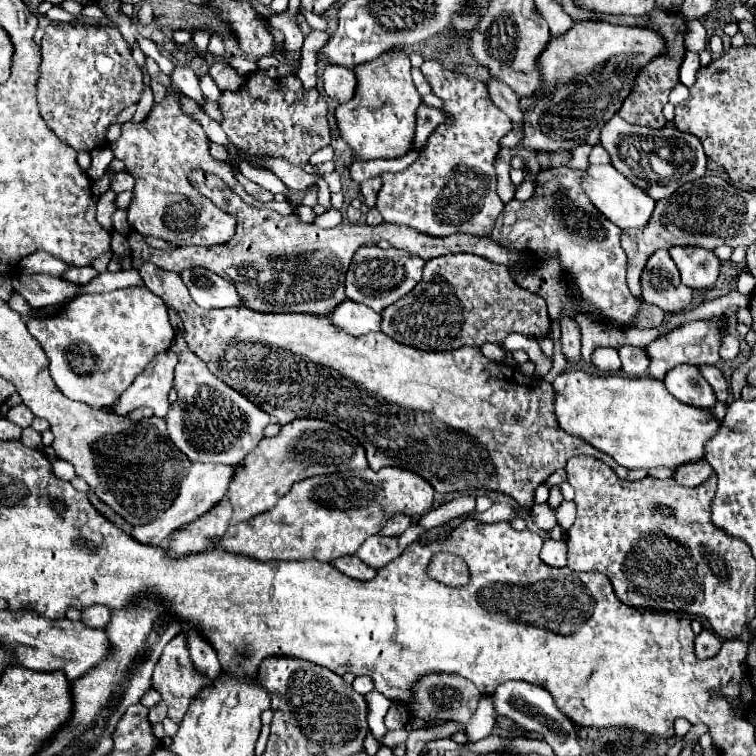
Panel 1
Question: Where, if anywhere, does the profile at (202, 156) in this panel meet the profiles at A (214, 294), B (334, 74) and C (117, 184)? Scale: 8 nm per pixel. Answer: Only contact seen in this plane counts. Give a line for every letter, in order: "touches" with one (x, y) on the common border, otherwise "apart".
A: apart
B: apart
C: touches (132, 176)

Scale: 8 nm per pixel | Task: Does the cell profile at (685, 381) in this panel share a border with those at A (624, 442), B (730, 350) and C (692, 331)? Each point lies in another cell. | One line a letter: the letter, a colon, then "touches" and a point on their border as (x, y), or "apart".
A: touches (680, 400)
B: apart
C: touches (679, 364)

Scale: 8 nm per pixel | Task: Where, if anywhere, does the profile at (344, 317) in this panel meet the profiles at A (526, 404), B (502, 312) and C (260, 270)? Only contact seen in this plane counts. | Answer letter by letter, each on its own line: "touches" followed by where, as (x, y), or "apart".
A: touches (348, 332)
B: touches (381, 322)
C: touches (335, 306)

